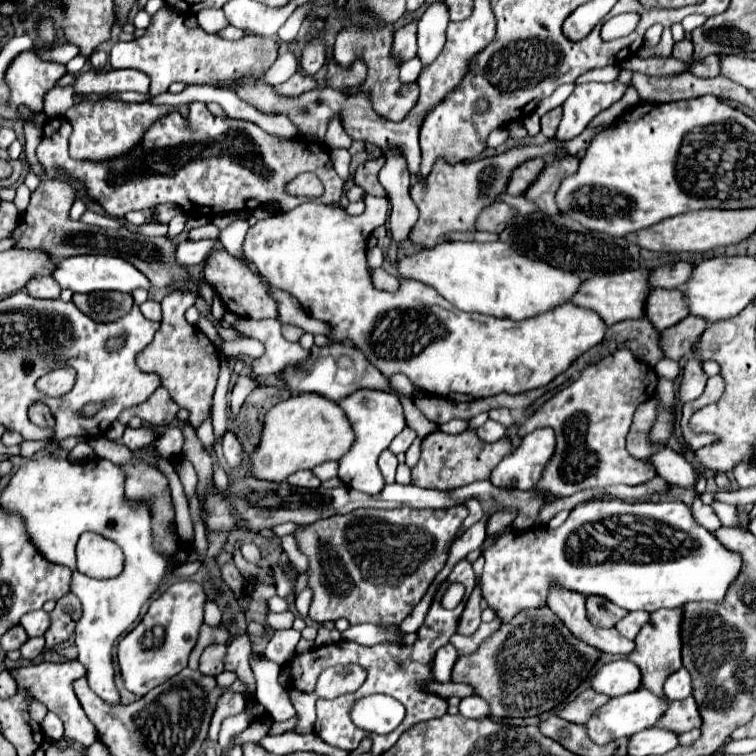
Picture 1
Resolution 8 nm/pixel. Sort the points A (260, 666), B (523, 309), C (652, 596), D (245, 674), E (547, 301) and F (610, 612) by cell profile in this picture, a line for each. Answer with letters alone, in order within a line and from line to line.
A
B E
C
D
F

